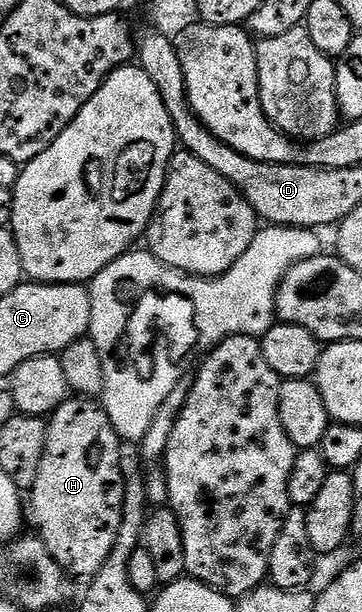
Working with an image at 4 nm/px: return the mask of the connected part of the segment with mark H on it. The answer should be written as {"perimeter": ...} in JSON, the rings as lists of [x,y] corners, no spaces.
{"perimeter":[[[78,395],[63,401],[55,412],[46,418],[45,455],[41,455],[41,467],[37,479],[29,491],[29,513],[35,516],[37,535],[49,547],[49,555],[57,559],[64,573],[72,579],[94,579],[105,567],[123,518],[123,472],[119,462],[121,438],[109,423],[102,404]]]}

